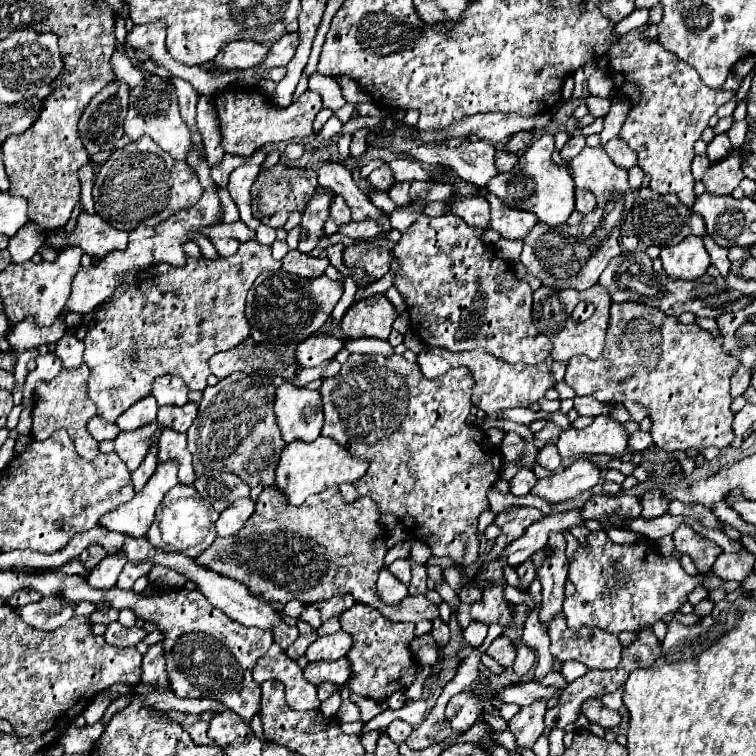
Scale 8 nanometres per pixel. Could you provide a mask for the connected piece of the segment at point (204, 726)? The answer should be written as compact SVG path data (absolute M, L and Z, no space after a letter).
M170 711L168 713L172 721L180 723L182 729L198 743L198 745L212 745L214 741L206 735L208 733L208 725L210 725L210 719L216 715L214 711L204 711L204 713L198 713L198 715L190 715L190 713L178 713L178 711Z

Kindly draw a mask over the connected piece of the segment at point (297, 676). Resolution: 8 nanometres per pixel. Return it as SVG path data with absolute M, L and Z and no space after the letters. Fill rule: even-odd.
M274 643L270 647L270 651L256 661L252 673L254 673L254 681L258 681L258 683L264 683L268 679L284 683L286 701L294 711L320 709L316 685L312 685L304 679L304 673L298 667L298 663L288 659L284 655L284 651L280 649L280 645Z

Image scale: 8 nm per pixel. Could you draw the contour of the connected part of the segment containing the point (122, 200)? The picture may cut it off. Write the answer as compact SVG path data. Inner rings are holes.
M142 135L138 141L114 151L100 167L94 183L94 211L104 221L120 231L132 231L138 225L156 225L180 209L190 209L202 197L202 185L196 171L186 161L168 157L150 137Z

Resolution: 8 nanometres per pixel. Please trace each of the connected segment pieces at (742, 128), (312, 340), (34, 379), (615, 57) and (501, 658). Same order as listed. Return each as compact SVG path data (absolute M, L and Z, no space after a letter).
M736 121L736 123L730 127L730 131L728 131L726 135L730 137L730 143L732 143L734 149L740 149L740 147L742 147L744 137L746 137L746 131L748 131L746 121Z
M312 335L298 345L298 363L302 367L318 367L324 361L334 359L344 343L346 341L336 335Z
M46 353L46 355L40 355L36 359L38 367L28 373L28 379L26 379L26 385L24 385L24 399L22 399L22 407L28 405L32 401L32 393L34 393L34 385L40 381L40 379L52 379L56 377L60 371L62 371L62 365L60 365L60 359L54 355L54 353Z
M638 27L622 35L608 53L608 71L612 73L614 87L632 103L618 137L638 153L638 165L652 177L650 189L658 193L676 193L684 205L692 207L696 201L694 177L690 171L695 157L692 147L716 109L730 101L734 93L708 89L700 81L696 69L666 51L658 41L646 41L642 29L644 27Z
M504 635L498 637L498 639L494 639L486 653L492 655L504 667L512 667L514 661L516 661L516 645L512 643L510 637L504 637Z

